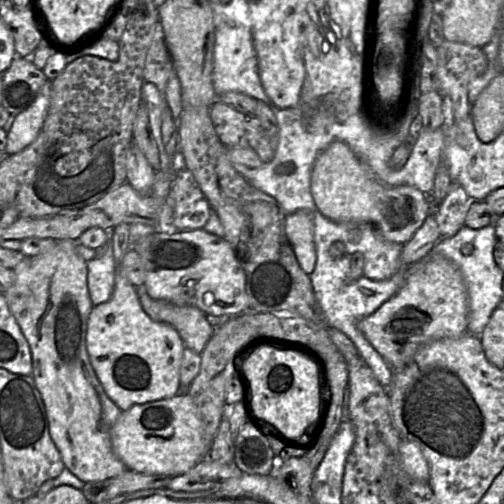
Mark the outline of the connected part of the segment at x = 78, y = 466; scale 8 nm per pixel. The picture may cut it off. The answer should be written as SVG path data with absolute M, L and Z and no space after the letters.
M60 240L50 251L25 256L13 269L16 279L4 297L31 350L32 377L45 406L50 437L65 468L81 481L89 483L114 478L127 467L115 454L111 441L111 429L121 410L104 391L87 352L87 322L94 305L87 285L87 261L77 253L76 242Z

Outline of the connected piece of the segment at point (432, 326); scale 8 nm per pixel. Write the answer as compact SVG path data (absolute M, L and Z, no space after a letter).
M429 253L407 267L407 279L402 288L373 314L361 319L358 328L393 370L409 363L420 347L432 340L459 337L468 333L468 320L469 299L462 273L448 259Z

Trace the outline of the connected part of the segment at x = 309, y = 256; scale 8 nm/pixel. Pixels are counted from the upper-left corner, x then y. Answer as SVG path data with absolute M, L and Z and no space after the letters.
M297 211L286 215L285 233L301 269L310 276L316 265L312 218L304 211Z

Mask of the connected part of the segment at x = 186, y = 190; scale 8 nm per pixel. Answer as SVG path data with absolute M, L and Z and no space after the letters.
M181 168L174 175L171 188L173 222L171 230L203 229L210 218L211 206L193 174Z

